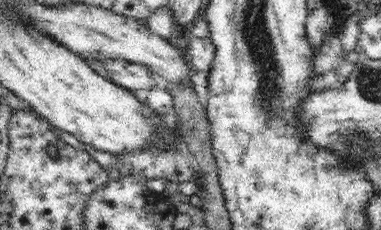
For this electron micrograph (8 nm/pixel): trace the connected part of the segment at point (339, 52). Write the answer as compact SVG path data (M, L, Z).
M331 34L323 40L321 48L316 52L315 70L317 74L333 73L340 81L346 81L353 72L354 65L344 57L341 39Z

